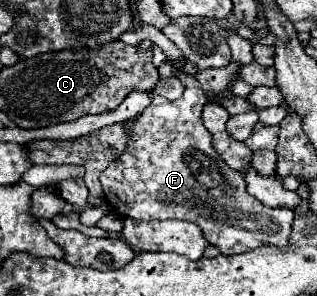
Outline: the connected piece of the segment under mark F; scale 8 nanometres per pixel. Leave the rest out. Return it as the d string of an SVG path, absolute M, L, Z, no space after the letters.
M179 72L177 76L185 84L185 94L175 102L162 102L162 96L150 92L152 102L139 116L127 120L127 150L111 162L105 172L99 176L105 192L105 202L113 214L119 218L135 218L135 220L187 220L197 224L203 230L203 236L209 244L217 246L221 254L241 254L255 250L257 246L279 246L285 248L289 244L289 230L293 222L293 210L289 208L269 208L257 198L249 196L245 190L243 174L225 166L221 156L213 150L211 134L201 126L201 108L207 102L201 84L191 76Z

